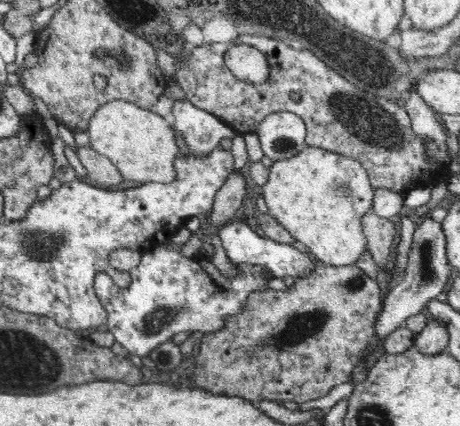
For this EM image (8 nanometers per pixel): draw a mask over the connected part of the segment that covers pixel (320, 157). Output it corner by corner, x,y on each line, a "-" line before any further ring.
306,146
302,154
274,164
270,170
270,184
264,188
262,198
274,218
296,242
306,246
318,264
330,268
356,268
360,260
370,254
362,220
374,214
374,190
368,170
356,158

